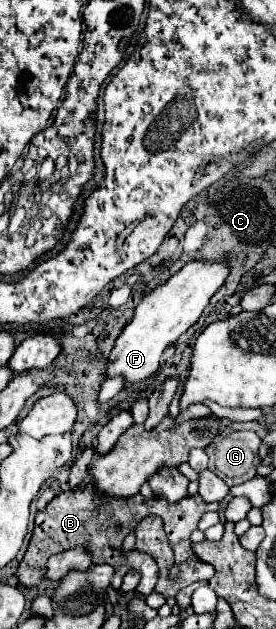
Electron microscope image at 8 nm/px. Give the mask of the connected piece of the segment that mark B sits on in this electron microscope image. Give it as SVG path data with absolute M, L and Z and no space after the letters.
M85 484L83 490L77 490L77 494L75 492L71 492L71 494L63 492L63 494L55 496L43 512L37 512L35 530L33 530L33 536L29 542L29 550L25 552L25 556L17 568L17 580L25 588L35 588L45 578L47 560L53 554L65 552L65 550L75 548L75 546L87 546L91 550L95 564L111 564L117 570L117 576L113 576L113 588L115 590L119 590L125 572L139 570L145 576L145 596L147 596L153 592L153 586L157 582L157 564L149 554L143 554L137 550L129 552L127 556L121 556L123 538L149 514L161 516L165 530L179 530L183 534L191 534L197 528L201 516L209 510L219 510L219 504L217 502L209 504L201 496L189 496L189 498L183 498L181 502L169 504L161 498L145 500L141 494L135 494L129 500L123 500L123 504L117 500L115 508L109 512L109 510L105 510L105 506L101 506L97 500L93 500L89 484Z

